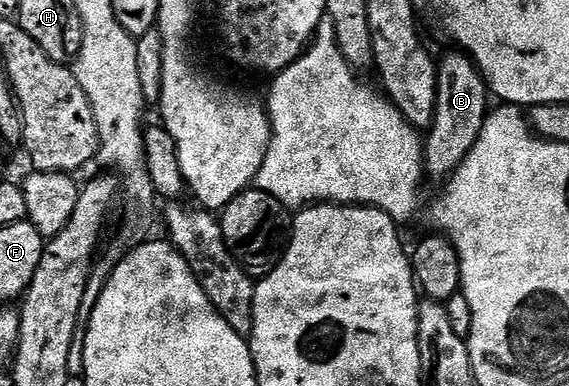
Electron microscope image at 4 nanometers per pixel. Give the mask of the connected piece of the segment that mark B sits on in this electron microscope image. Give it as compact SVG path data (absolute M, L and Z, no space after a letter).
M451 51L444 58L439 58L436 67L436 114L432 120L432 128L427 130L424 147L424 167L429 178L447 179L460 166L462 159L474 147L478 135L484 126L484 119L490 112L490 90L484 82L484 76L476 67L476 62L463 51Z

